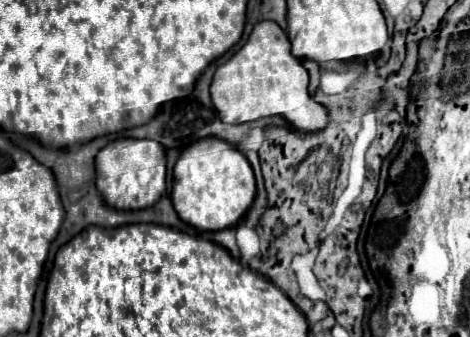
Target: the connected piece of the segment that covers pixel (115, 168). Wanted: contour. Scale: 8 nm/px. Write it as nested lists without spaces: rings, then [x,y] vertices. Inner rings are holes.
[[[123,139],[103,147],[95,157],[97,189],[113,209],[151,207],[165,191],[165,149],[151,139]]]

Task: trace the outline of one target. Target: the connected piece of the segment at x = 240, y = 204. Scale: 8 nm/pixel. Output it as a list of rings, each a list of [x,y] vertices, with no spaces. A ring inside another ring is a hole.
[[[205,137],[185,147],[173,167],[171,201],[177,215],[199,231],[221,231],[237,225],[255,197],[255,177],[245,155],[217,137]]]

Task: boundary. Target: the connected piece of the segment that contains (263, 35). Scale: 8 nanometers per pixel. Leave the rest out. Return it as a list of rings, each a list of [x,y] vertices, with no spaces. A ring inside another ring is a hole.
[[[261,21],[253,27],[247,43],[223,65],[217,67],[211,83],[211,99],[223,123],[245,123],[259,117],[281,115],[297,131],[319,131],[327,125],[327,111],[307,91],[309,75],[301,61],[291,55],[291,45],[275,21]]]

